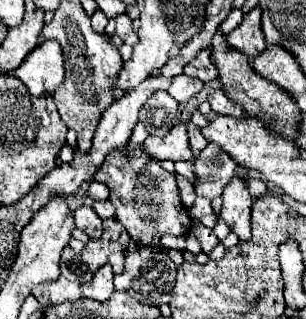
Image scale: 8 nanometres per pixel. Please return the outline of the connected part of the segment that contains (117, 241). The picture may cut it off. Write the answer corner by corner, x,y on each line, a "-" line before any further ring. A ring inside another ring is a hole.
116,218
104,220
104,234
98,240
88,240
82,250
82,262
96,272
100,266
110,264
114,274
122,274
124,270
124,250
130,246
130,236
124,232
124,226
116,222

